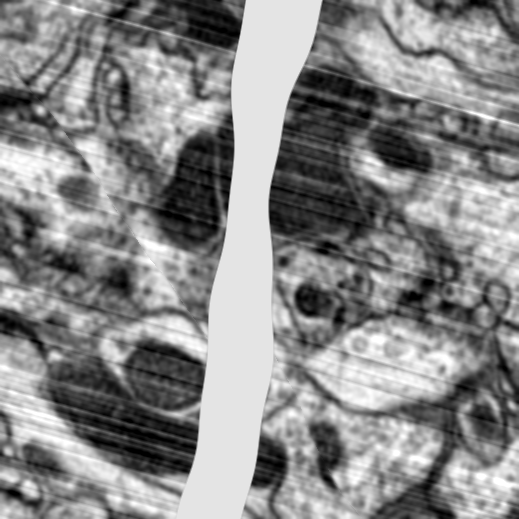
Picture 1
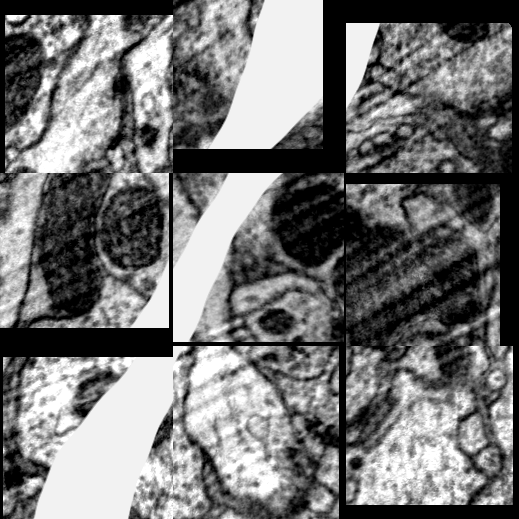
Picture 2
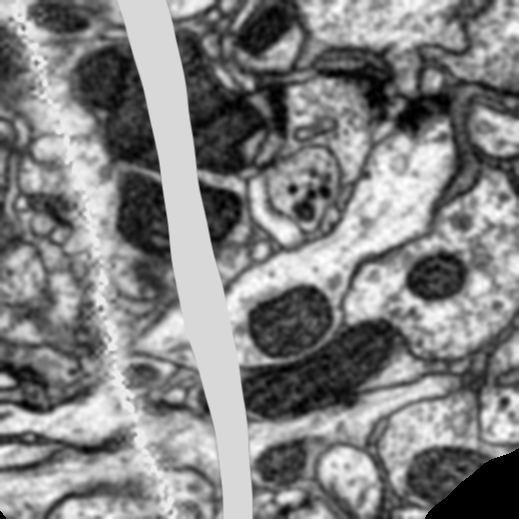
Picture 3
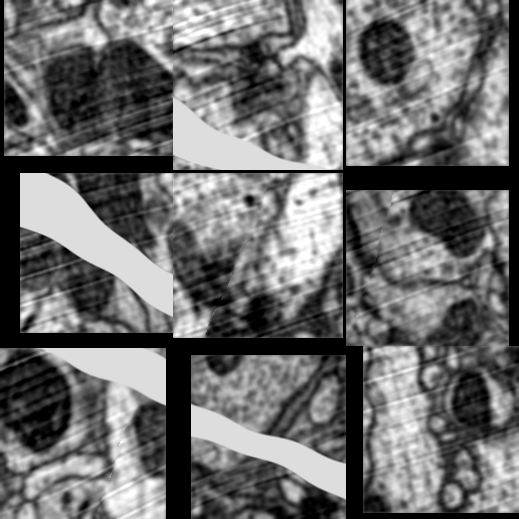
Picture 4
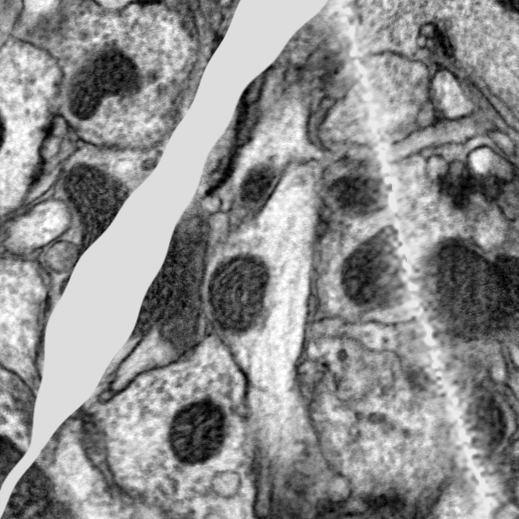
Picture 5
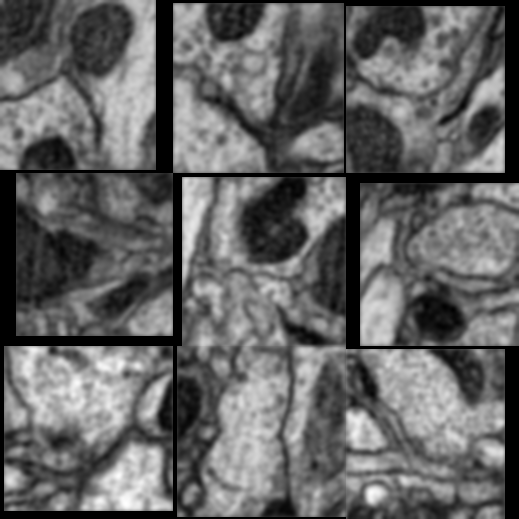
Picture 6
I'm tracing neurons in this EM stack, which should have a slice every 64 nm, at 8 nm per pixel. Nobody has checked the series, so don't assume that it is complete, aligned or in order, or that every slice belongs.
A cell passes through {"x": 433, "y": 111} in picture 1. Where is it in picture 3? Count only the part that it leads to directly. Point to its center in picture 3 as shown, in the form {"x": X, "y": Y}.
{"x": 229, "y": 2}

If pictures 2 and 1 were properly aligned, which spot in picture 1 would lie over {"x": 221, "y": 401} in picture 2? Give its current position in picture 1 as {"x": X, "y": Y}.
{"x": 359, "y": 371}

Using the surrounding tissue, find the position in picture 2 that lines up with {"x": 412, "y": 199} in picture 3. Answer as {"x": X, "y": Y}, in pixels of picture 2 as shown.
{"x": 222, "y": 422}

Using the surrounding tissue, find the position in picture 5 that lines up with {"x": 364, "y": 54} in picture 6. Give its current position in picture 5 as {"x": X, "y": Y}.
{"x": 83, "y": 116}

